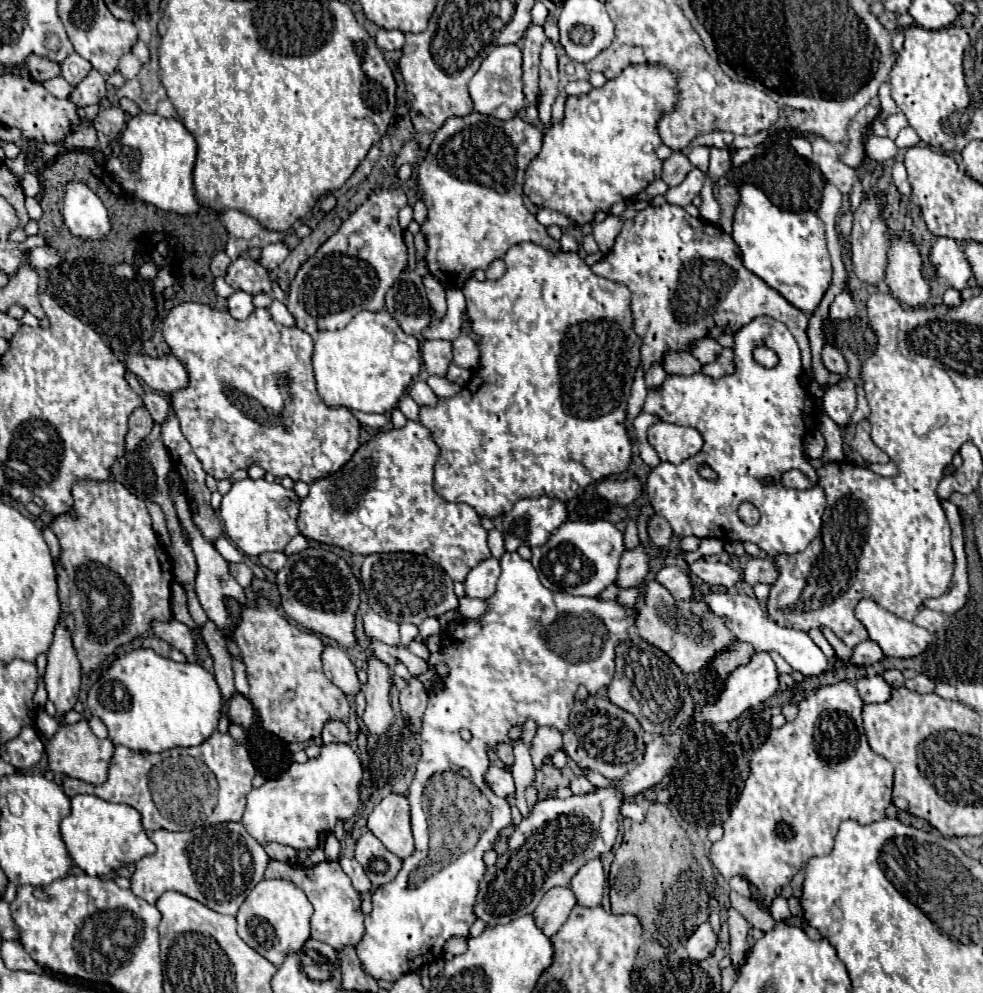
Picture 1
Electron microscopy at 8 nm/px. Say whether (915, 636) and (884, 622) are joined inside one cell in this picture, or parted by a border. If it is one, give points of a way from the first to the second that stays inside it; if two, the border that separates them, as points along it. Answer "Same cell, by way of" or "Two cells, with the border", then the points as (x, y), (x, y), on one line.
Same cell, by way of (892, 639)

